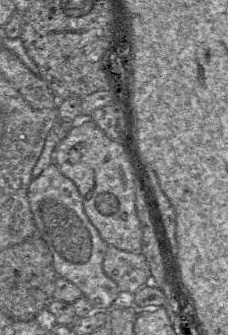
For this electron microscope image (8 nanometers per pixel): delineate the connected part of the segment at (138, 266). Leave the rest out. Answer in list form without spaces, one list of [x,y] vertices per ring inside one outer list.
[[[107,246],[103,270],[120,291],[135,293],[150,282],[150,267],[141,252],[128,252]]]

